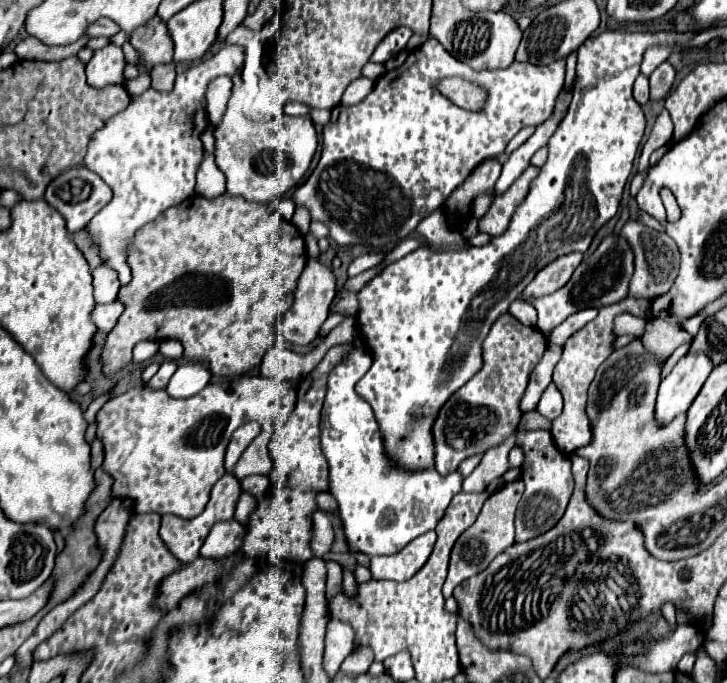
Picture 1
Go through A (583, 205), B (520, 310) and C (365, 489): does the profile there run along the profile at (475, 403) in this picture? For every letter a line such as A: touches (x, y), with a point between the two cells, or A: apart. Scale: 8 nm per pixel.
A: touches (460, 387)
B: touches (520, 322)
C: touches (445, 475)

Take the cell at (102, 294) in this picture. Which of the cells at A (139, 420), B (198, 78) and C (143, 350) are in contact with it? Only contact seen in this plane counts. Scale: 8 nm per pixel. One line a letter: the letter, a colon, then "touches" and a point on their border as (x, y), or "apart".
A: apart
B: touches (115, 271)
C: apart

